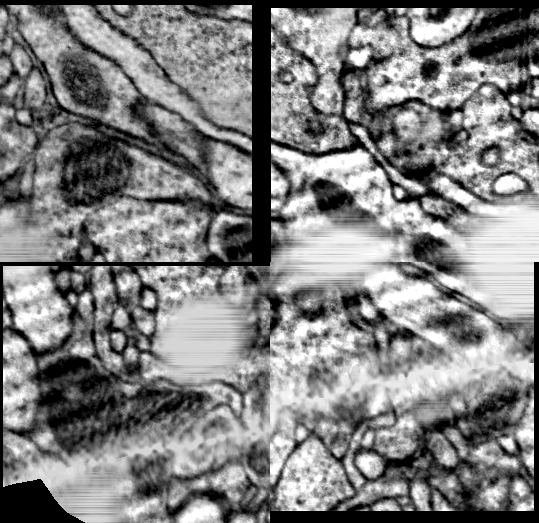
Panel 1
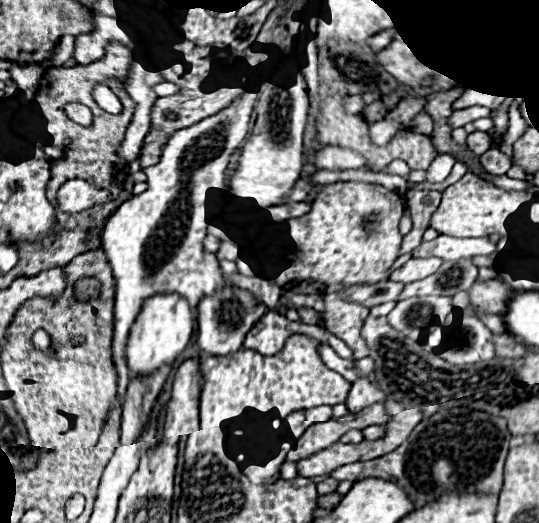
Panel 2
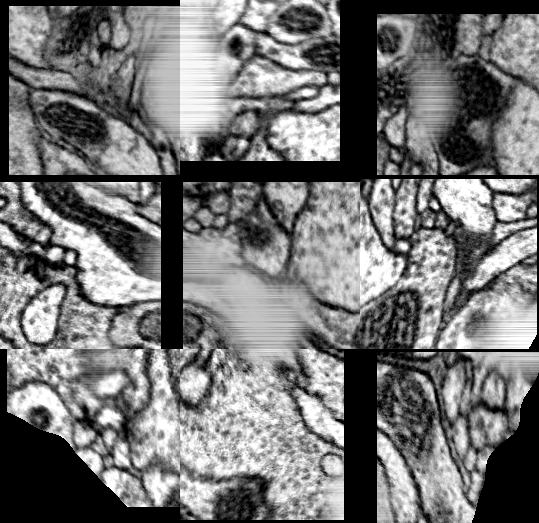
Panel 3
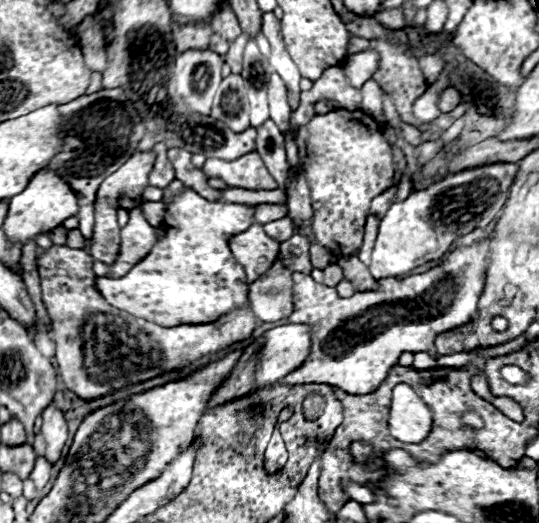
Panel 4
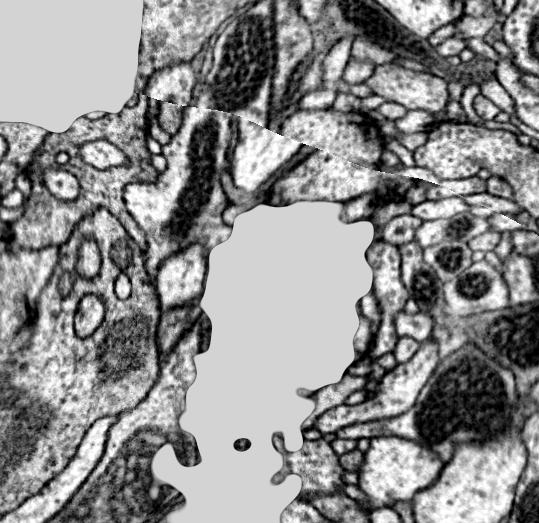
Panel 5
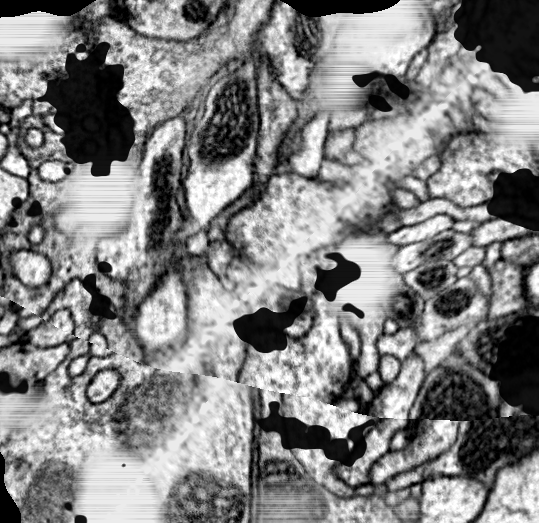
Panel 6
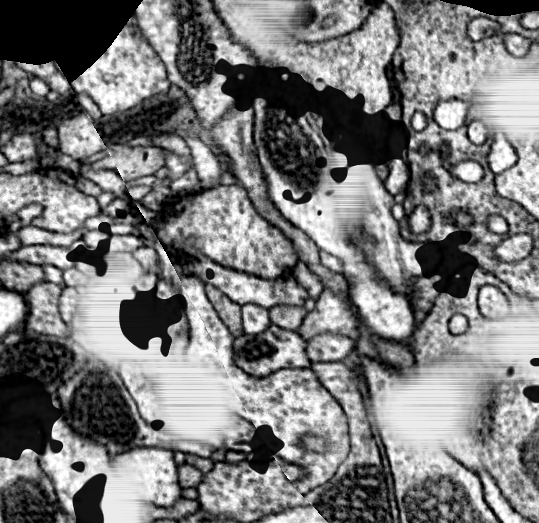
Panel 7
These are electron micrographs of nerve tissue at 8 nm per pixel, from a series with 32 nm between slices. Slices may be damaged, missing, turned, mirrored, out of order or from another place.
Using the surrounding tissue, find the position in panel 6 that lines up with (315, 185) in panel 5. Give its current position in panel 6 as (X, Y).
(267, 233)

